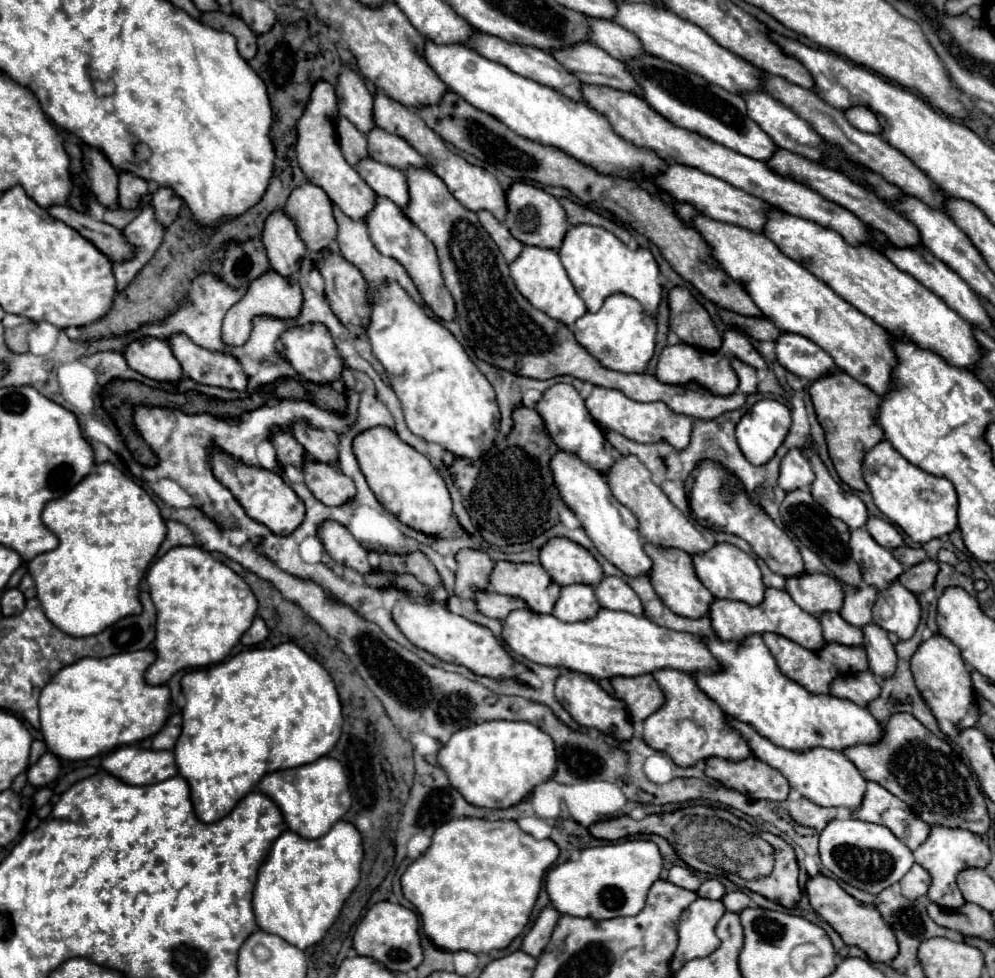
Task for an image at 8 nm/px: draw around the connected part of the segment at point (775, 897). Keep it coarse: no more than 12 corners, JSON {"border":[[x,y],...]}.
{"border":[[767,832],[773,872],[759,880],[731,880],[791,908],[801,898],[795,852]]}

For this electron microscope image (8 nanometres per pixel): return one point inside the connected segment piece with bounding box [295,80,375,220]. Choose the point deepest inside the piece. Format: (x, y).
(318, 154)

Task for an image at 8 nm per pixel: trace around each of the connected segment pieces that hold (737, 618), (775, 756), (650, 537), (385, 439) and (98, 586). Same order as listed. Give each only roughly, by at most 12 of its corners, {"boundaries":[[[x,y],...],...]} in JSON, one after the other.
{"boundaries":[[[779,588],[757,606],[715,598],[721,640],[775,632],[807,650],[825,646],[819,620]],[[727,716],[761,762],[817,806],[861,804],[855,764],[821,746],[795,752]],[[635,454],[607,470],[645,542],[707,552],[701,532],[649,480]],[[391,428],[353,438],[377,500],[403,524],[461,534],[443,478]],[[113,464],[49,502],[29,562],[45,616],[95,636],[143,610],[165,540]]]}

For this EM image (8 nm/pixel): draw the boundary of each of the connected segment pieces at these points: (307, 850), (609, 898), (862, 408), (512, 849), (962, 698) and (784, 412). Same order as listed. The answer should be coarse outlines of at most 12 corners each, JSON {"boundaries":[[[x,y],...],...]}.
{"boundaries":[[[361,834],[273,842],[253,890],[263,932],[317,944],[359,884]],[[651,840],[585,848],[547,874],[551,904],[609,920],[643,910]],[[839,370],[809,394],[839,478],[867,492],[881,398]],[[449,820],[401,876],[443,950],[527,926],[553,840]],[[941,634],[911,656],[945,736],[977,724],[971,672]],[[765,398],[735,428],[751,464],[765,464],[787,436],[791,412]]]}

